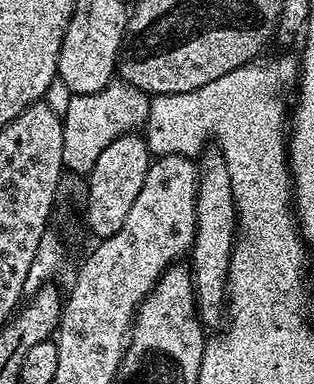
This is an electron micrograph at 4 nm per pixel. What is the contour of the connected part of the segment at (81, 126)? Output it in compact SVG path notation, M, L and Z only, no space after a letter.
M113 79L97 93L74 93L67 99L68 106L62 109L62 159L69 174L91 173L94 163L98 163L98 155L123 133L133 132L146 117L145 93L119 79Z

